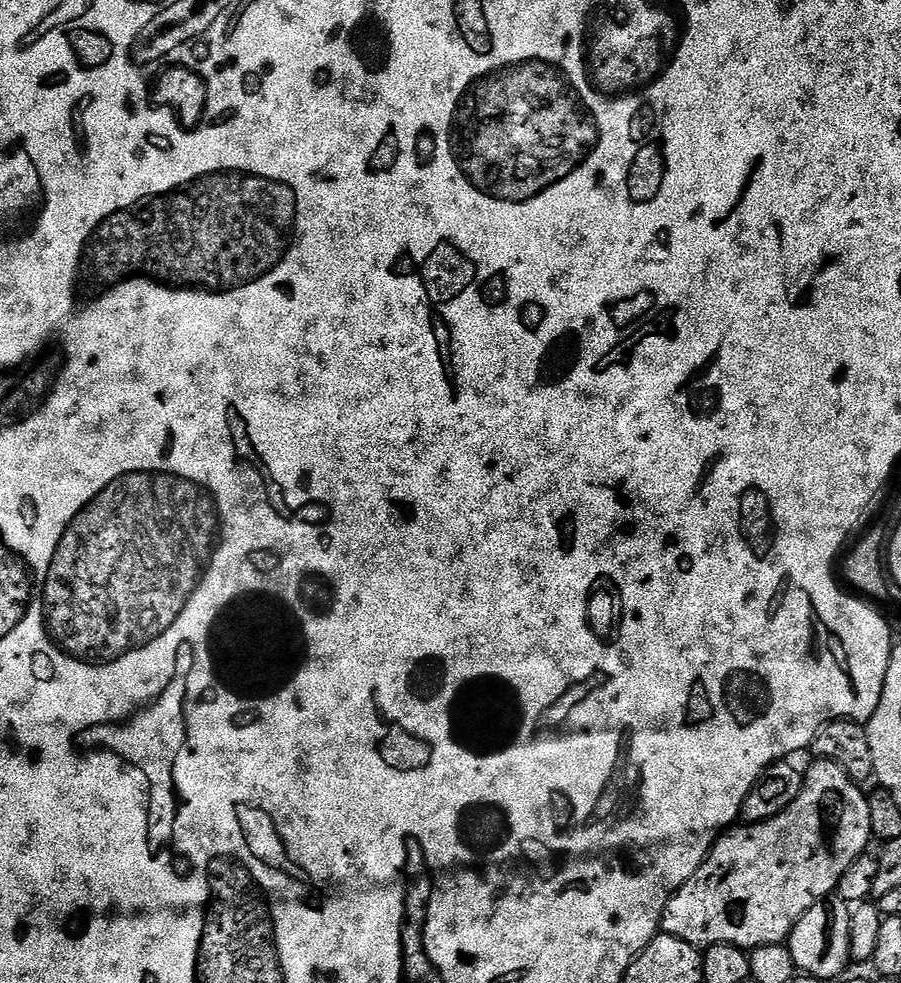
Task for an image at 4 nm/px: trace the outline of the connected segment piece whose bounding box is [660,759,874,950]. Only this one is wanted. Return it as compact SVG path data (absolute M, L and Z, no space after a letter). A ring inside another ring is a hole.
M813 759L811 763L808 772L806 768L803 773L804 784L800 787L798 798L794 802L790 802L790 806L786 806L786 810L774 814L774 818L763 820L757 824L733 826L721 835L712 848L712 853L702 862L702 866L694 874L694 878L690 878L690 882L683 884L669 898L666 910L660 919L663 935L682 938L682 942L690 942L695 948L701 950L715 944L733 944L745 950L751 950L758 946L783 944L794 930L798 918L802 918L802 914L806 914L806 910L810 910L810 906L814 906L819 900L829 899L839 889L842 874L846 874L846 870L850 870L850 866L854 866L854 862L859 856L865 855L869 851L868 843L873 843L874 837L870 830L870 806L865 789L860 789L863 787L857 781L850 779L846 770L842 770L842 766L829 760Z

